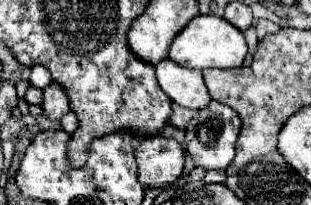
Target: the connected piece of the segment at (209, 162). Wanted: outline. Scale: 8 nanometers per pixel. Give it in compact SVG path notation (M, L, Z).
M210 101L206 109L200 109L198 115L188 123L188 129L186 129L186 151L192 155L196 167L224 171L230 165L230 161L234 159L234 145L236 145L240 127L242 127L242 121L238 113L224 103Z

